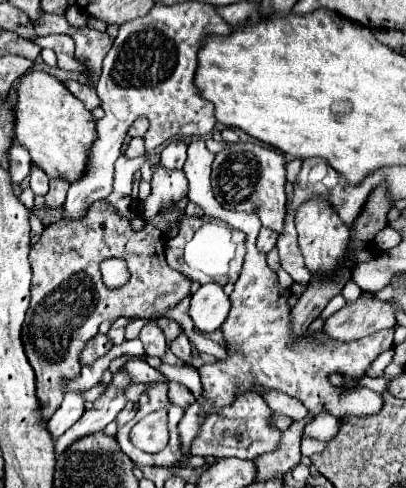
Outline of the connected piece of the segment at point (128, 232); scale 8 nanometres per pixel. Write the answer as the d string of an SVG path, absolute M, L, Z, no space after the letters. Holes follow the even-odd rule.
M102 200L96 202L82 220L58 220L44 228L40 240L30 250L30 264L34 272L32 302L26 312L22 340L36 374L38 404L42 404L44 420L50 420L58 410L64 398L62 380L78 376L80 352L86 342L96 336L102 322L114 322L120 316L130 320L158 318L190 294L190 280L166 264L162 232L150 224L138 232L132 230L130 224ZM114 256L126 260L130 280L124 288L108 290L102 284L100 262Z

